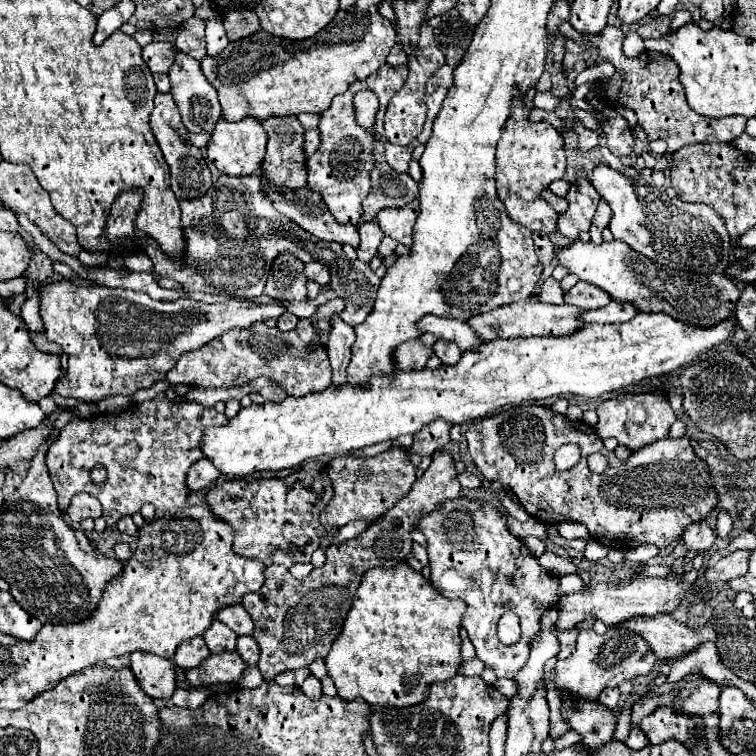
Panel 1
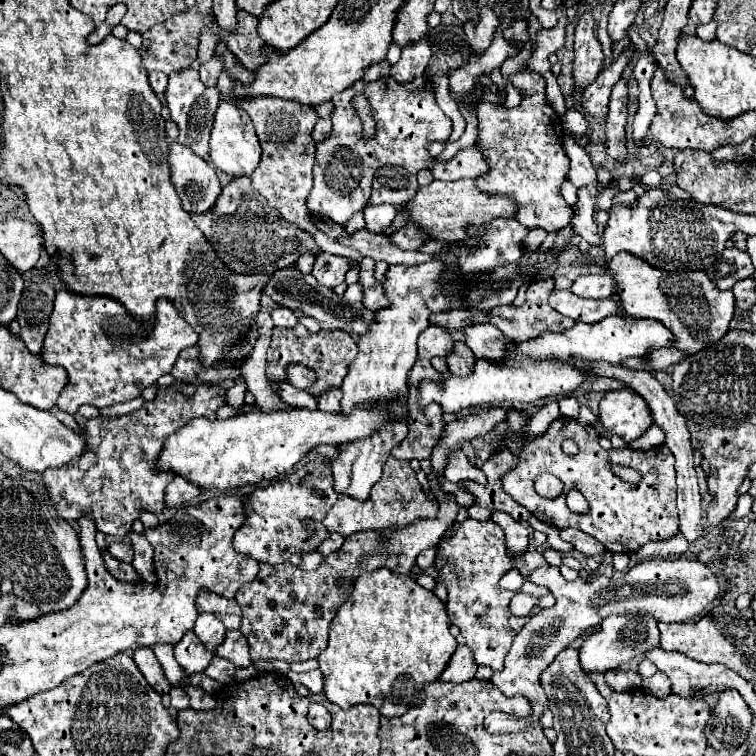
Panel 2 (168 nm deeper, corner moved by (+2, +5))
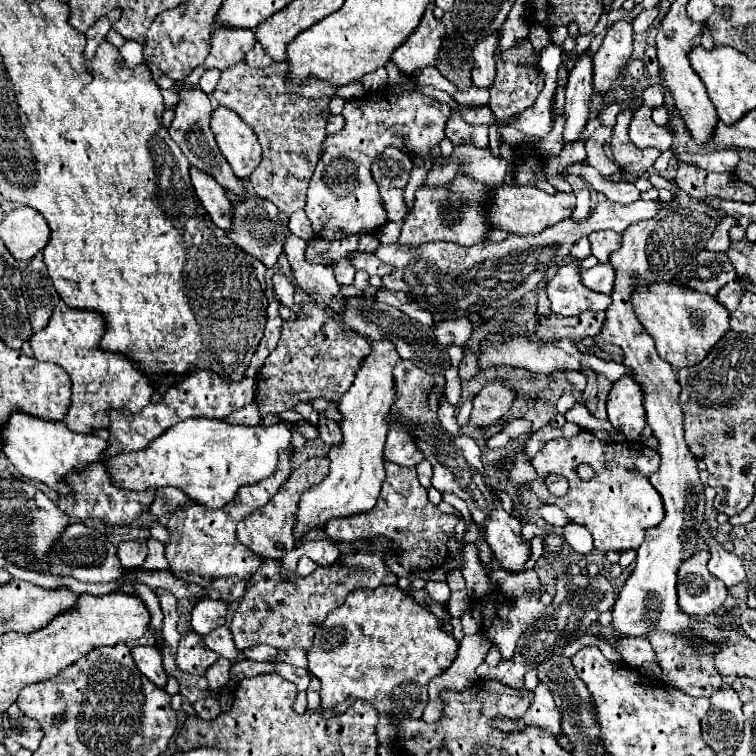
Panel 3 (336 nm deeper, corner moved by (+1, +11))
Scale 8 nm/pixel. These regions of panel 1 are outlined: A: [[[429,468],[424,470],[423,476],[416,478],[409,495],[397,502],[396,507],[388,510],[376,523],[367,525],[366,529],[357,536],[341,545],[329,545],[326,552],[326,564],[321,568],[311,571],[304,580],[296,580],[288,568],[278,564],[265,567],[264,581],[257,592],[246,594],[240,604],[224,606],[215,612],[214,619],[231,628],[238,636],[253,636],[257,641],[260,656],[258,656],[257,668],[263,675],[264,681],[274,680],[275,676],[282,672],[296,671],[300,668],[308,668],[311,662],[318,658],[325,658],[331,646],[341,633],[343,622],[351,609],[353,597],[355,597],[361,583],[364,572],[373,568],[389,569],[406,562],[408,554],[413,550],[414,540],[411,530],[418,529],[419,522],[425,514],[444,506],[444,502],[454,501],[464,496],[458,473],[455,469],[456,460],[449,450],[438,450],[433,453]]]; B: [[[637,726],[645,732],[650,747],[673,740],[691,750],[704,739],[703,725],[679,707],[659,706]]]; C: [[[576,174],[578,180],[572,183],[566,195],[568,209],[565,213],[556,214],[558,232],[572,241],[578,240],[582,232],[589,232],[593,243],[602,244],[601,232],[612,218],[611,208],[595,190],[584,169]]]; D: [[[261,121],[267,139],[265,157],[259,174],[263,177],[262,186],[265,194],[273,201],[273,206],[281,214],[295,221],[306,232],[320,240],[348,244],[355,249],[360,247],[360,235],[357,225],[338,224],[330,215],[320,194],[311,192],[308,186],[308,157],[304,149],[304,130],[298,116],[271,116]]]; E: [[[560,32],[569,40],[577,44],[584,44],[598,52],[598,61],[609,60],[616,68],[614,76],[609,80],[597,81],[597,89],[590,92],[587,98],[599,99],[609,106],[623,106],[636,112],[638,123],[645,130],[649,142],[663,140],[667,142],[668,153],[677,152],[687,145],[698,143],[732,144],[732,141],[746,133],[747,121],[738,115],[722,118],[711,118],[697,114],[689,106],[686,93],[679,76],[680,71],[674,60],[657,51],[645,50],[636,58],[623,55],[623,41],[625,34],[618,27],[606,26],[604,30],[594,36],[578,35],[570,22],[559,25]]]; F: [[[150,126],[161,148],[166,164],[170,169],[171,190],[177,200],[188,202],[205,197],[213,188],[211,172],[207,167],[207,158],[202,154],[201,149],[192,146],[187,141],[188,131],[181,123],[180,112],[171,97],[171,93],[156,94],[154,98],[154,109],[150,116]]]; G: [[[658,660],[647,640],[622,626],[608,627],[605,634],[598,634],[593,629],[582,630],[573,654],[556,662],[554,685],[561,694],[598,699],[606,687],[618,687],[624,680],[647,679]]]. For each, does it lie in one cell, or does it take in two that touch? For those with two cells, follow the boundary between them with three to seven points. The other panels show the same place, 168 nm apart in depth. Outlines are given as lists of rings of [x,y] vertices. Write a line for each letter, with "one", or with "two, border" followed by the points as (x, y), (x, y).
A: two, border (240, 603), (252, 621), (252, 634)
B: one
C: two, border (601, 198), (590, 223), (589, 231)
D: two, border (263, 177), (266, 184), (277, 193), (282, 193), (285, 190), (295, 193), (307, 185)
E: one
F: one
G: one

